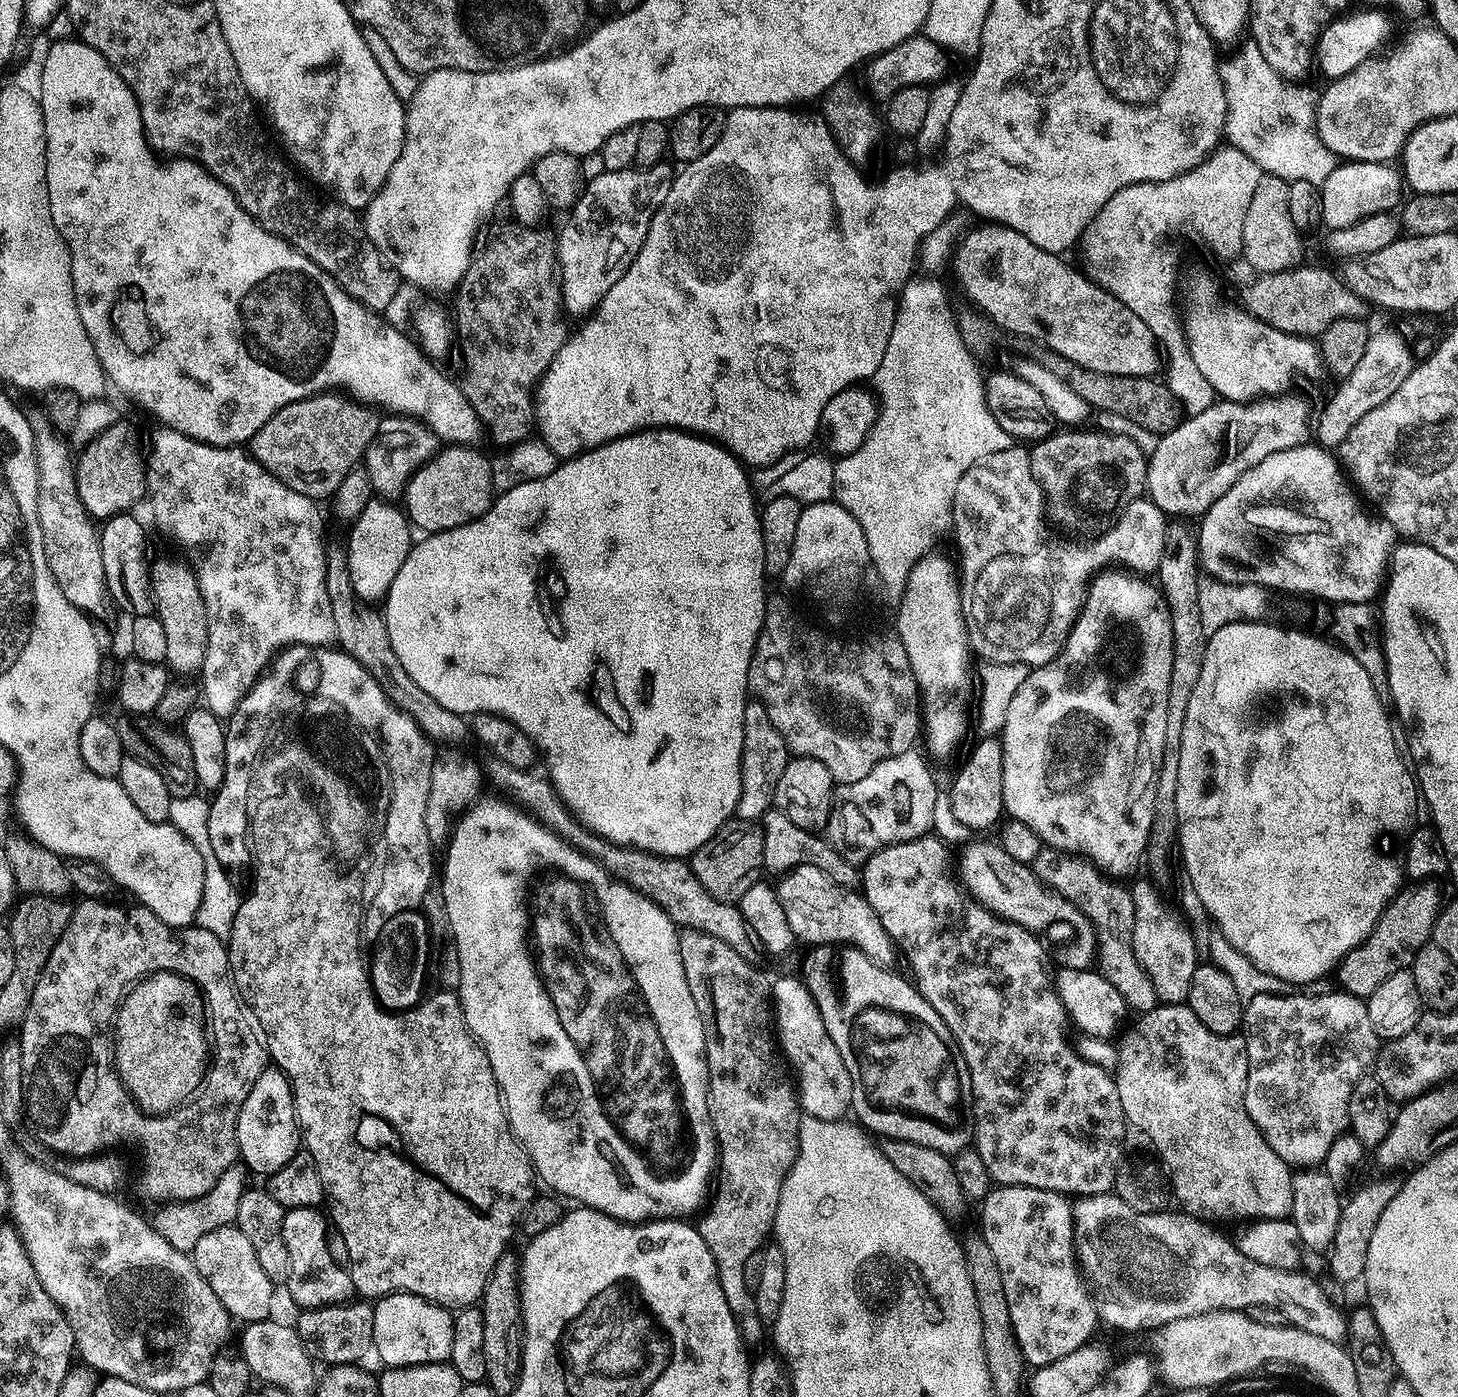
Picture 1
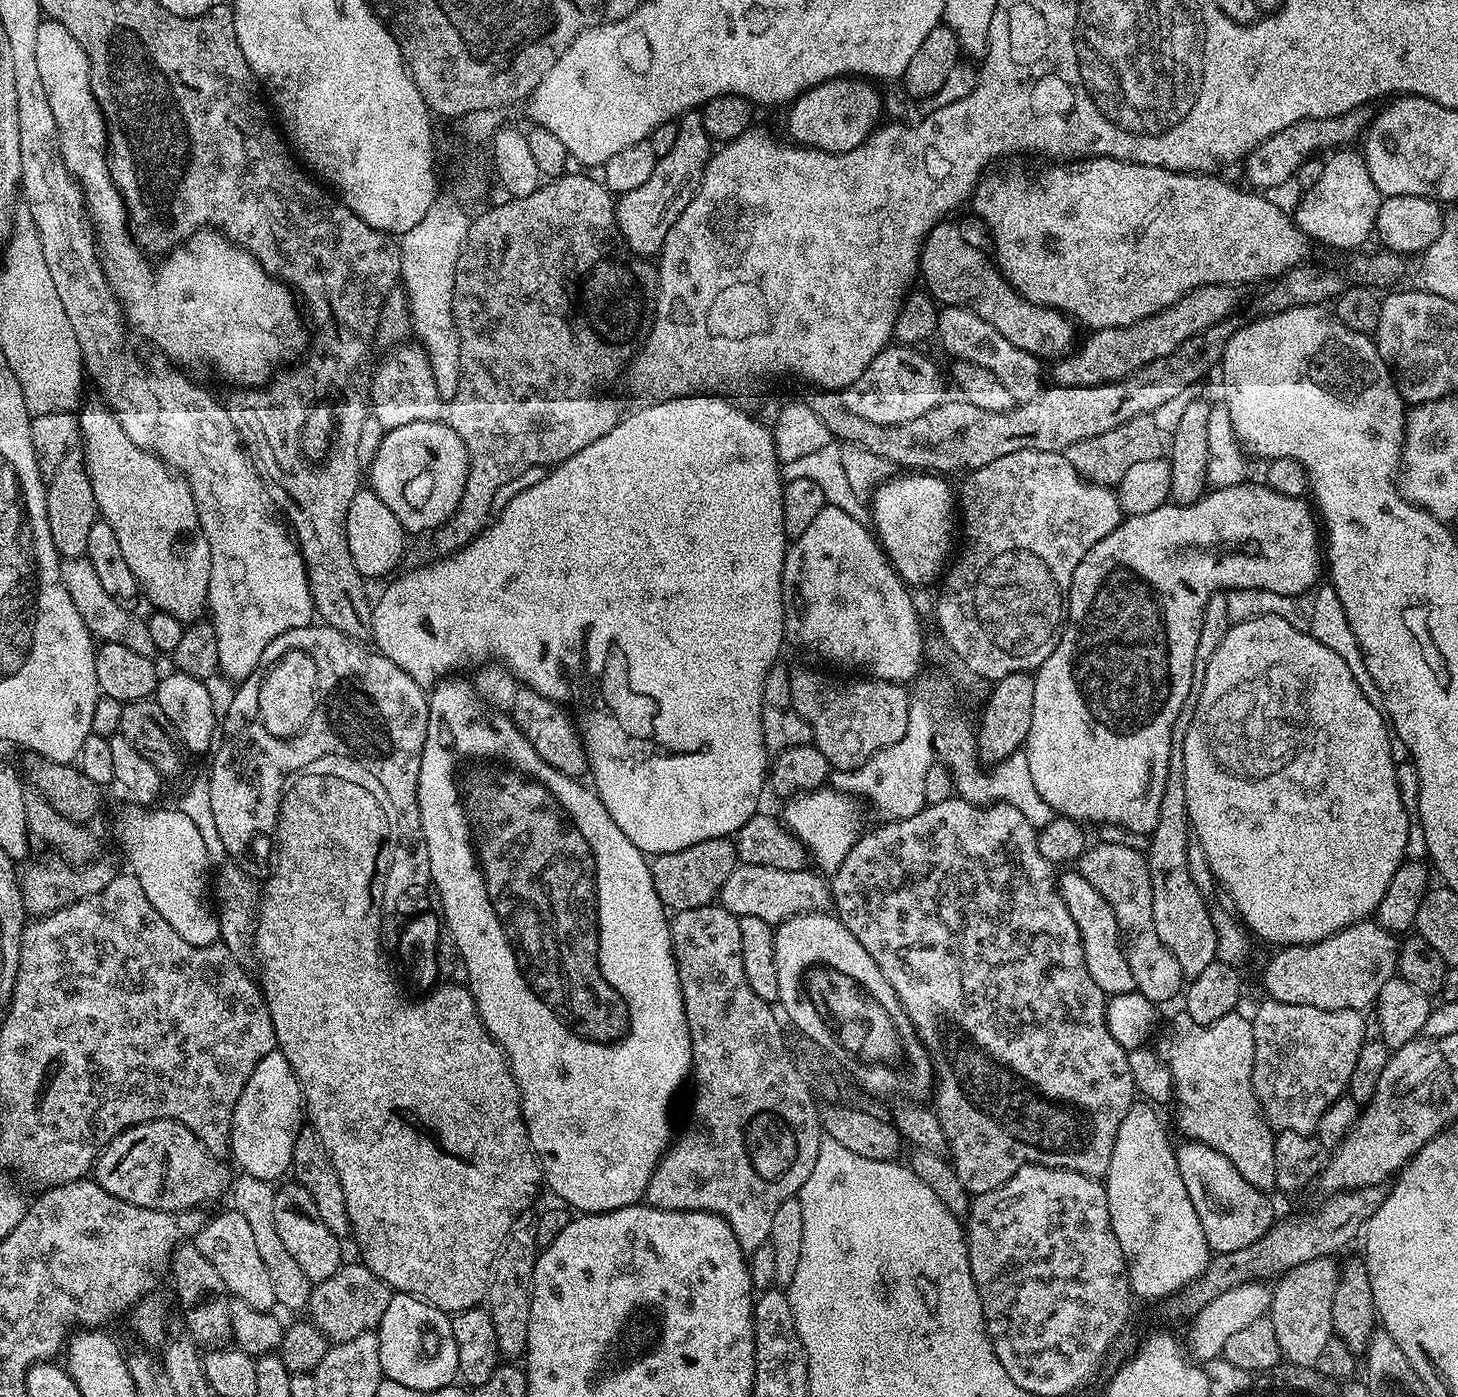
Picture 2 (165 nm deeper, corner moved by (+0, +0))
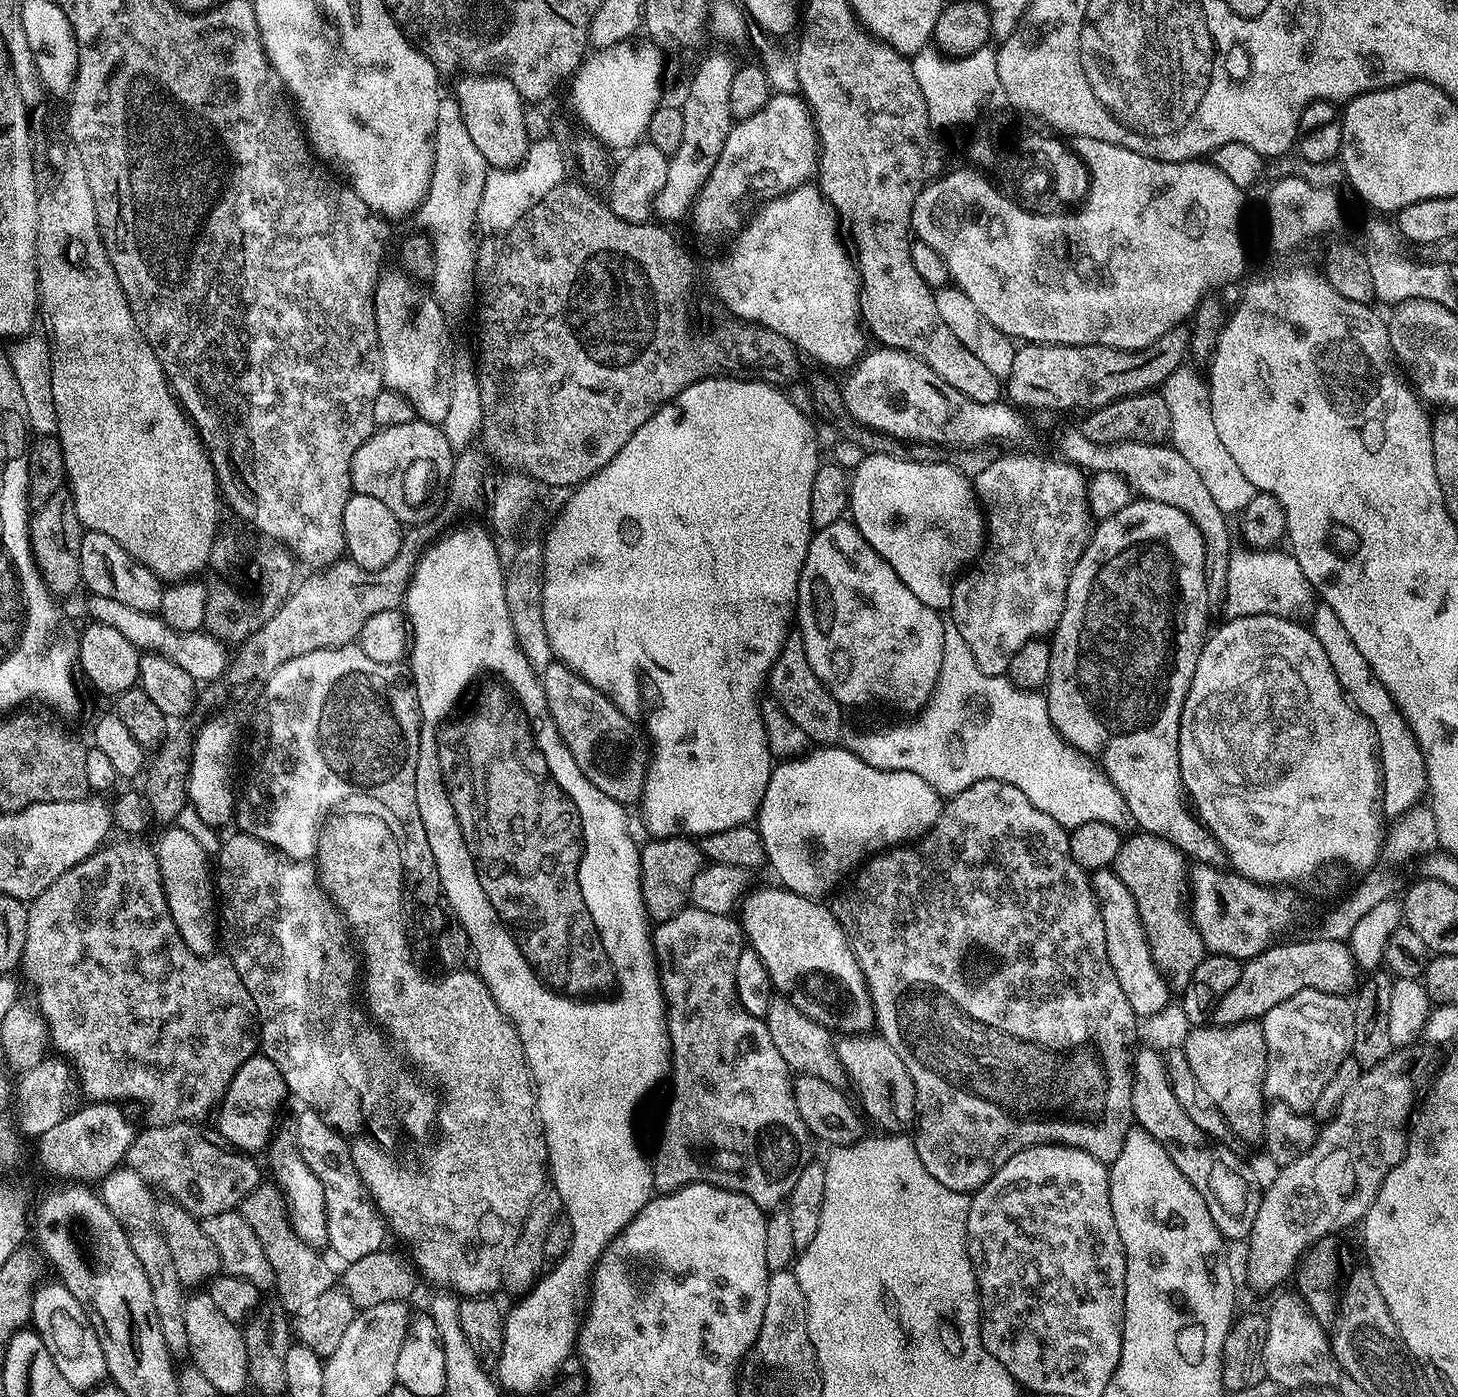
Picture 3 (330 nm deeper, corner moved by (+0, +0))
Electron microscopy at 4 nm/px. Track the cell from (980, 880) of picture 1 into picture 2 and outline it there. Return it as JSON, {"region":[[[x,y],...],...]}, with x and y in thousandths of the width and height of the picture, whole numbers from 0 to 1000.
{"region":[[[739,623],[726,625],[726,638],[727,644],[734,651],[734,657],[737,657],[737,663],[739,663],[741,670],[743,672],[743,690],[748,700],[750,700],[750,703],[753,703],[754,708],[761,714],[777,709],[779,707],[778,697],[775,697],[774,685],[770,678],[770,668],[761,646],[759,646]]]}

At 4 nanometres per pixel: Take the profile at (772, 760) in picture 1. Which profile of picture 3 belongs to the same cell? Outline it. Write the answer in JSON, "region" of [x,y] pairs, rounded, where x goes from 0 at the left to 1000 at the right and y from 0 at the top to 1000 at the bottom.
{"region":[[[541,452],[538,456],[536,465],[532,470],[532,473],[527,482],[526,492],[529,492],[529,500],[551,523],[555,530],[560,534],[573,534],[576,533],[576,527],[580,523],[578,505],[569,497],[569,494],[556,480],[556,471],[553,471],[551,460],[548,452]]]}

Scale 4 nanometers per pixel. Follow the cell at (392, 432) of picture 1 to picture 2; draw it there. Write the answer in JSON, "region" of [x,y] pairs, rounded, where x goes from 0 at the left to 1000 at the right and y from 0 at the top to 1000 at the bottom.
{"region":[[[278,245],[268,250],[255,269],[254,297],[262,302],[263,307],[281,305],[281,302],[302,301],[306,295],[306,288],[300,282],[300,273],[298,273],[298,265],[294,254],[285,245]]]}

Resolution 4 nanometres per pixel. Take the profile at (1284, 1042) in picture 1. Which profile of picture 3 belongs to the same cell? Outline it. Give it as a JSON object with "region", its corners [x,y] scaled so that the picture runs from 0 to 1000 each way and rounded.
{"region":[[[894,707],[882,717],[877,717],[866,729],[868,743],[867,784],[870,788],[899,797],[907,780],[915,772],[918,763],[927,755],[929,749],[928,717],[925,713]]]}

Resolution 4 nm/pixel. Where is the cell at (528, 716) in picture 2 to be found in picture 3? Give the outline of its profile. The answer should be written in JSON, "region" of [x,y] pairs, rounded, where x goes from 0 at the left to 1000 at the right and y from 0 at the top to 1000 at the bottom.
{"region":[[[383,474],[376,475],[373,481],[370,482],[371,494],[373,495],[374,504],[379,512],[379,516],[381,518],[383,525],[385,531],[391,537],[394,545],[402,554],[413,568],[421,571],[425,576],[433,577],[437,575],[440,571],[443,552],[443,530],[441,526],[436,527],[437,519],[424,505],[421,505],[420,500],[415,495],[411,495],[405,488],[402,488],[398,484],[394,482],[392,480]]]}

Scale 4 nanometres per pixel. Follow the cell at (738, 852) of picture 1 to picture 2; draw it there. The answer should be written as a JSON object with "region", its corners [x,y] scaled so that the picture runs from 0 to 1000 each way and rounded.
{"region":[[[498,598],[471,606],[471,608],[453,610],[448,612],[446,616],[449,637],[456,651],[462,654],[476,651],[482,647],[489,646],[493,642],[498,628],[501,628],[505,618],[504,603]]]}

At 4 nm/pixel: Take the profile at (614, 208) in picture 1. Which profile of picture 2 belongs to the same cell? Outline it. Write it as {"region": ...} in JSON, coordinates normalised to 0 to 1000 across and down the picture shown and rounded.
{"region":[[[479,79],[469,81],[465,86],[466,92],[462,107],[452,112],[449,119],[449,125],[438,133],[438,136],[425,138],[422,143],[422,162],[428,170],[436,183],[447,185],[455,177],[455,171],[465,153],[475,143],[475,140],[480,135],[480,128],[490,108],[490,101],[484,96],[481,90]]]}

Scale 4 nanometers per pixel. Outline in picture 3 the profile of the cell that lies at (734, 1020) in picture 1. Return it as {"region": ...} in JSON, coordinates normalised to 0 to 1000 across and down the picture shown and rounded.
{"region":[[[470,649],[465,654],[458,659],[452,659],[447,665],[447,681],[450,684],[450,694],[453,696],[453,707],[455,710],[455,720],[458,728],[458,749],[460,751],[460,774],[461,773],[461,788],[458,790],[458,797],[455,799],[455,808],[453,810],[453,817],[450,819],[450,828],[447,828],[447,849],[451,854],[464,853],[472,848],[489,848],[501,853],[514,858],[521,865],[532,866],[540,860],[542,852],[545,852],[545,846],[547,846],[550,838],[558,832],[557,810],[550,803],[550,797],[547,797],[547,792],[543,782],[544,768],[541,767],[536,755],[534,754],[525,731],[521,727],[514,726],[509,720],[506,714],[506,709],[503,703],[503,694],[505,694],[507,684],[512,678],[512,671],[507,658],[501,655],[487,654],[487,651],[479,651]]]}

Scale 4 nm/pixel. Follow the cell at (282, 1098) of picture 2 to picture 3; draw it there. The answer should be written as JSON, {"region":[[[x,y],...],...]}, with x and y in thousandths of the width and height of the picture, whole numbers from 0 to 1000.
{"region":[[[176,754],[166,760],[163,769],[160,769],[160,775],[158,775],[150,794],[151,810],[154,813],[153,815],[160,822],[168,826],[180,825],[190,810],[189,798],[195,790],[195,784],[197,785],[198,782],[191,763],[188,763],[185,757]]]}

